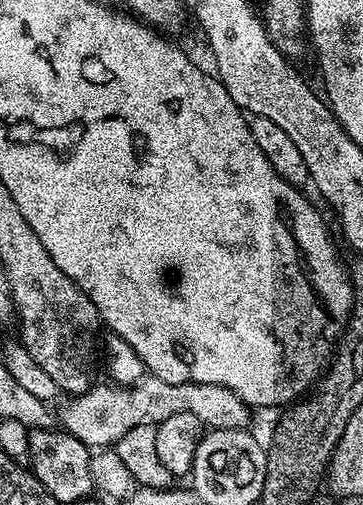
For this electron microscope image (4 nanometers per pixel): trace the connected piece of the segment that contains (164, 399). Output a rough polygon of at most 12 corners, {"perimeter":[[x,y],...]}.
{"perimeter":[[97,383],[58,408],[89,449],[194,414],[249,427],[253,409],[217,384]]}

